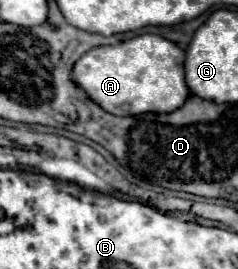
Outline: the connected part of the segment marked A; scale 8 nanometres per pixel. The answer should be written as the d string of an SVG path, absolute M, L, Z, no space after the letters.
M142 34L114 46L88 50L72 68L74 82L100 108L114 116L134 116L144 112L170 112L190 96L184 82L184 52L170 40L156 34Z

